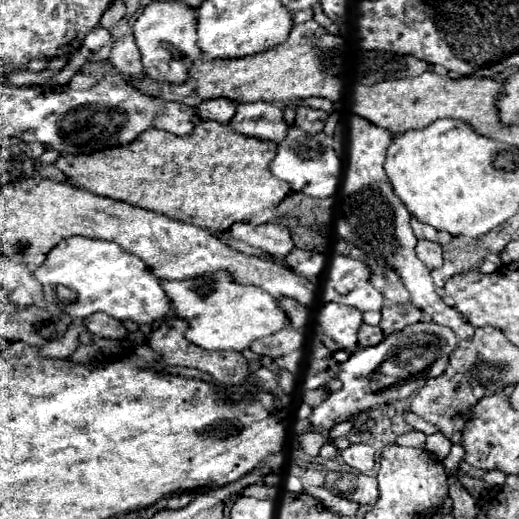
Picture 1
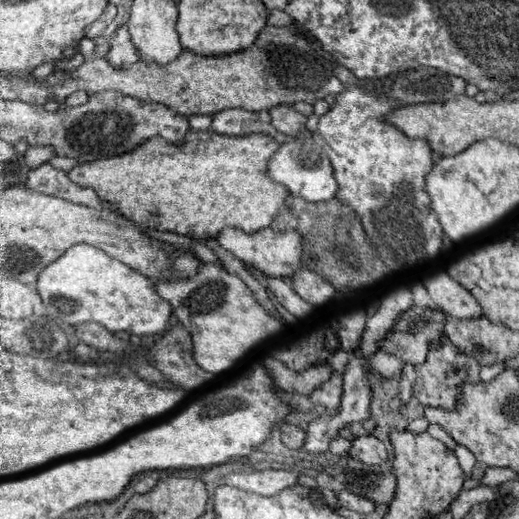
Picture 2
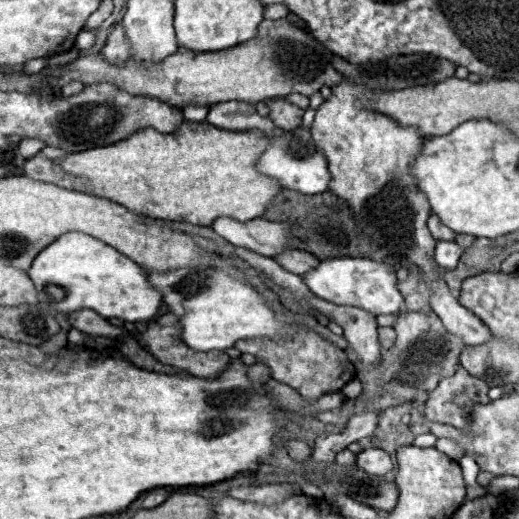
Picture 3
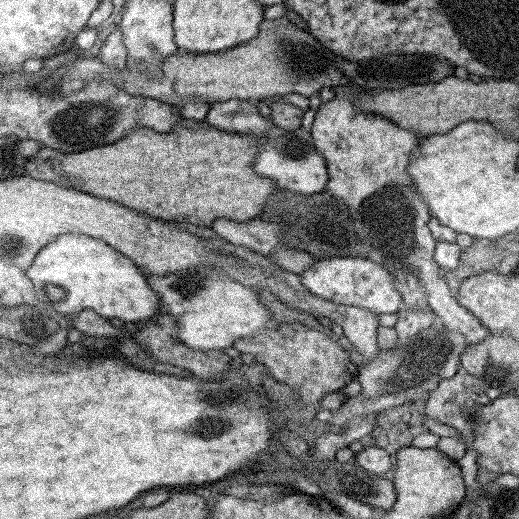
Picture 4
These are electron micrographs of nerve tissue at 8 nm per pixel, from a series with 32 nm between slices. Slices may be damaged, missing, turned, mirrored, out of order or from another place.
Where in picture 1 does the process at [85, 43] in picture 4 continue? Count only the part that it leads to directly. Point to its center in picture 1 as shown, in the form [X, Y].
[96, 39]

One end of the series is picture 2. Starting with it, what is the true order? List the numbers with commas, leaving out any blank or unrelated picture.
2, 3, 4, 1

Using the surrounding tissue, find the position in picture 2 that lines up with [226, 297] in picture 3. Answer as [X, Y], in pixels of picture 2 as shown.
[236, 318]

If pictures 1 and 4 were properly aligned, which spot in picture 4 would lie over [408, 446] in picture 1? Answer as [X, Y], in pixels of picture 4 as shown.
[424, 448]

